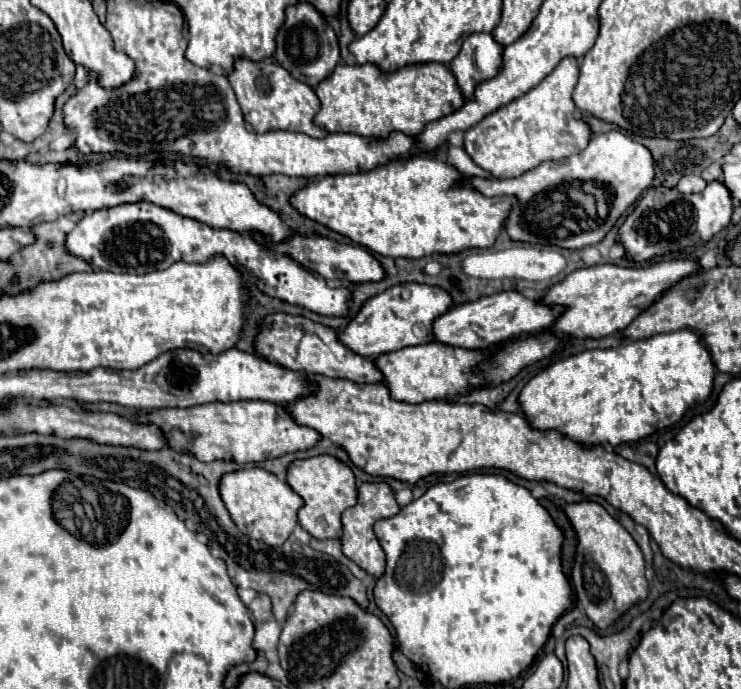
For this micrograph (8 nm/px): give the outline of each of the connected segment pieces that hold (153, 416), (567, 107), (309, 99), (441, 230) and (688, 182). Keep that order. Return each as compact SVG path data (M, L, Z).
M268 401L206 403L186 409L160 409L136 419L142 423L156 423L164 431L172 449L190 451L200 461L230 459L236 463L258 463L286 453L306 451L322 439L316 429L298 425L286 407Z
M566 57L558 67L526 95L492 111L480 123L470 127L464 137L464 149L476 165L490 171L498 179L520 177L542 161L558 161L582 151L590 137L590 125L576 115L572 91L578 83L578 59Z
M238 59L234 71L228 75L228 81L236 93L246 123L250 123L256 133L292 131L292 133L306 133L310 137L328 135L326 129L312 123L314 115L320 111L320 99L316 97L314 89L294 79L278 63L268 63L268 61L254 63L248 59Z
M410 157L392 161L364 173L340 173L312 181L308 187L292 195L292 205L306 217L326 225L328 229L350 237L354 243L386 257L426 257L432 253L458 253L462 249L488 249L504 231L504 221L516 199L484 197L480 191L462 185L464 173L446 161L434 157Z
M684 175L684 179L680 179L676 189L680 193L700 193L704 187L706 187L706 181L700 175Z

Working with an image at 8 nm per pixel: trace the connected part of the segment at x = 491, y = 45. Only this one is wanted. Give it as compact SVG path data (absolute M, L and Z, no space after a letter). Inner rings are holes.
M472 33L460 53L452 59L450 67L466 99L472 99L476 83L494 79L502 67L504 47L496 43L492 33Z

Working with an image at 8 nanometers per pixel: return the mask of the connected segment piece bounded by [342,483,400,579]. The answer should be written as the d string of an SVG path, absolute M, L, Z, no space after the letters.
M362 483L358 487L358 503L350 509L346 509L342 513L342 551L348 559L352 559L360 569L364 569L366 573L374 575L376 579L380 579L380 575L384 575L384 563L386 563L386 555L372 531L372 525L378 519L384 517L392 517L400 511L400 505L394 499L392 489L386 483Z

